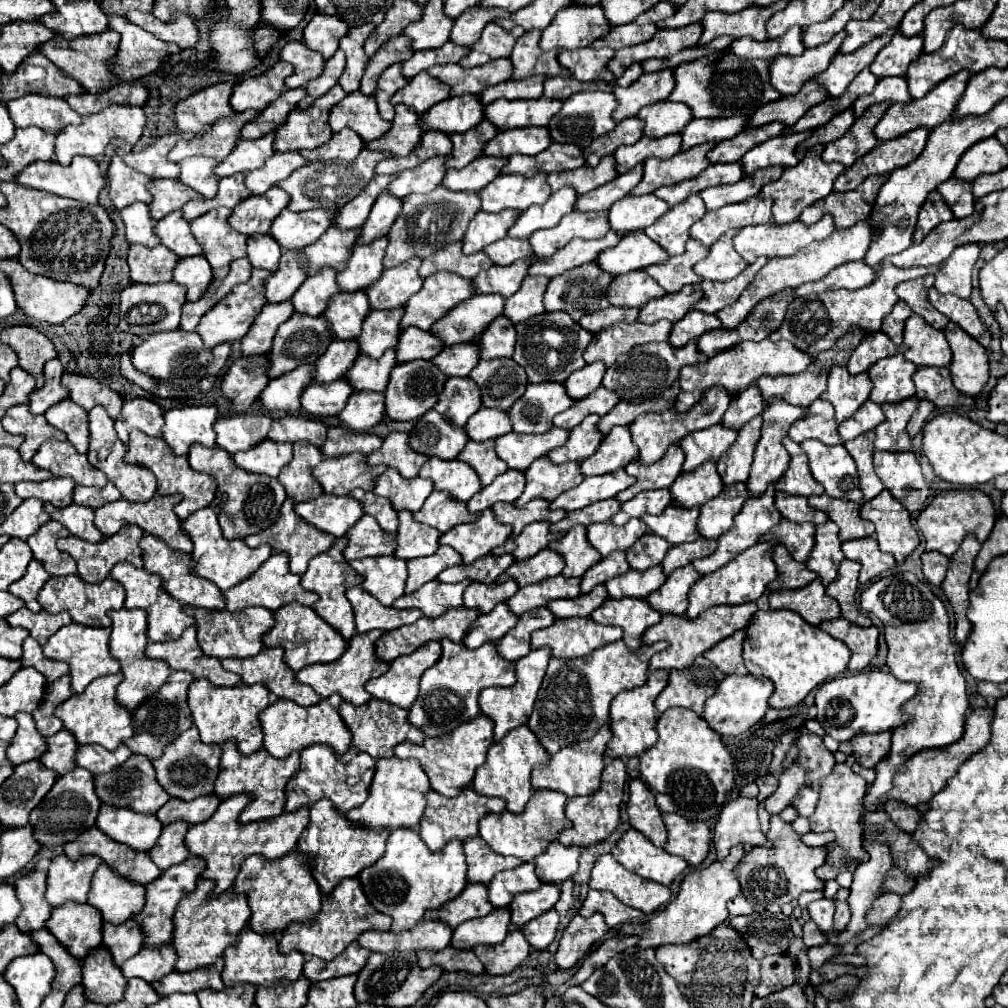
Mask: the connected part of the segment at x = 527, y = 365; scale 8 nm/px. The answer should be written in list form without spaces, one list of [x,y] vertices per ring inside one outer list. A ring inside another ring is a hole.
[[[566,312],[538,314],[528,322],[516,324],[516,332],[518,332],[518,340],[516,340],[516,350],[512,358],[526,370],[530,384],[566,382],[566,378],[572,372],[586,366],[582,362],[582,350],[590,344],[590,338],[594,336],[588,330],[582,330],[582,326],[578,328],[578,324]],[[544,330],[556,330],[560,334],[544,334]]]

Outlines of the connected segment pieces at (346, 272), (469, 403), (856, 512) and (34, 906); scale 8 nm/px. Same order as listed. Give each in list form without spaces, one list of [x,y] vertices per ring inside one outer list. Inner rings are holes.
[[[378,238],[366,246],[354,246],[348,266],[336,274],[336,282],[342,292],[356,292],[366,286],[366,282],[374,282],[378,274],[382,274],[382,258],[388,242],[386,238]]]
[[[448,378],[444,382],[444,390],[438,396],[438,402],[434,406],[436,412],[440,412],[444,418],[448,418],[456,426],[464,426],[464,422],[480,408],[478,398],[478,386],[470,382],[470,378]]]
[[[826,494],[820,496],[810,496],[808,504],[812,508],[824,510],[832,522],[838,524],[840,528],[840,540],[856,540],[856,538],[866,538],[874,534],[874,524],[870,520],[860,518],[860,504],[854,502],[844,502],[844,500],[832,500]]]
[[[34,872],[26,874],[16,882],[16,894],[22,902],[22,912],[16,918],[16,926],[24,934],[32,934],[40,930],[50,916],[50,904],[44,900],[46,892],[46,874]]]

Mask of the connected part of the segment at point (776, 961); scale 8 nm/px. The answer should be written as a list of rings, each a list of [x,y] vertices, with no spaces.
[[[782,954],[782,956],[770,956],[770,958],[762,958],[762,980],[756,986],[756,996],[758,998],[766,998],[776,990],[782,990],[786,986],[794,984],[794,966],[796,962]]]

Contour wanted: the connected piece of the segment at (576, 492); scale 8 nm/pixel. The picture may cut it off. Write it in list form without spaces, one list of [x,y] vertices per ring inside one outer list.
[[[618,470],[614,474],[590,476],[590,478],[584,478],[584,482],[574,486],[570,492],[564,492],[562,496],[558,496],[550,504],[550,510],[566,510],[566,512],[580,510],[598,500],[614,498],[618,492],[626,490],[632,484],[634,484],[634,478],[628,476],[624,470]]]

